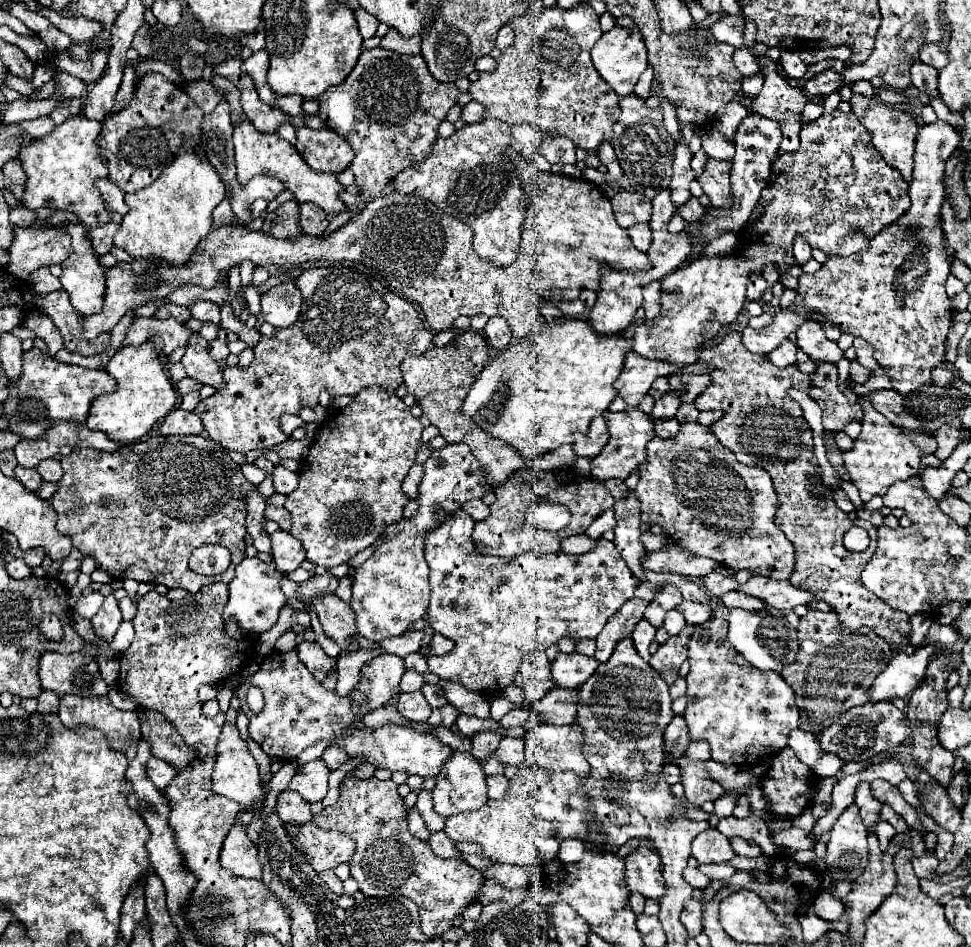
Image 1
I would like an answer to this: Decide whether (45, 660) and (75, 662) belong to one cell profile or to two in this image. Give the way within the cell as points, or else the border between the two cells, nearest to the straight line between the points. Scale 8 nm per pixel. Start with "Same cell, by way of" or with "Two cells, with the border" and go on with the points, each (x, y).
Same cell, by way of (60, 661)

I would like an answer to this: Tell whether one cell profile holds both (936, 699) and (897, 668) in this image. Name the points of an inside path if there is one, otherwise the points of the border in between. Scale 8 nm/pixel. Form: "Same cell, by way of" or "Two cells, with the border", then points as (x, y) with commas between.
Two cells, with the border (906, 700), (922, 684), (930, 659), (933, 656), (937, 655), (937, 652), (940, 649)

